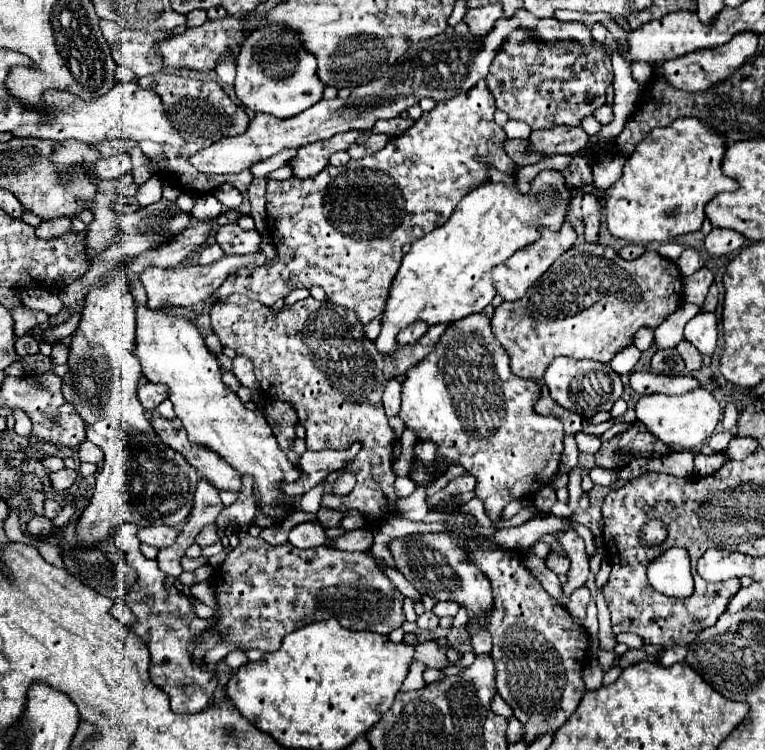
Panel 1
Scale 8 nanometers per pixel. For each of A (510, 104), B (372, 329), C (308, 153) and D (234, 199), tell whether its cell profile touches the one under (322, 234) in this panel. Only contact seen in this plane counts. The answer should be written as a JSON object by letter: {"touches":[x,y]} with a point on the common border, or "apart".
{"A":{"touches":[491,92]},"B":{"touches":[373,317]},"C":{"touches":[310,177]},"D":"apart"}

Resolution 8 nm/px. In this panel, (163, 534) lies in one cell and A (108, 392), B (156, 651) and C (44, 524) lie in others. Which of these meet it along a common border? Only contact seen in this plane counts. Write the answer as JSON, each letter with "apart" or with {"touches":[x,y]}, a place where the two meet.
{"A":{"touches":[159,524]},"B":{"touches":[137,537]},"C":"apart"}

